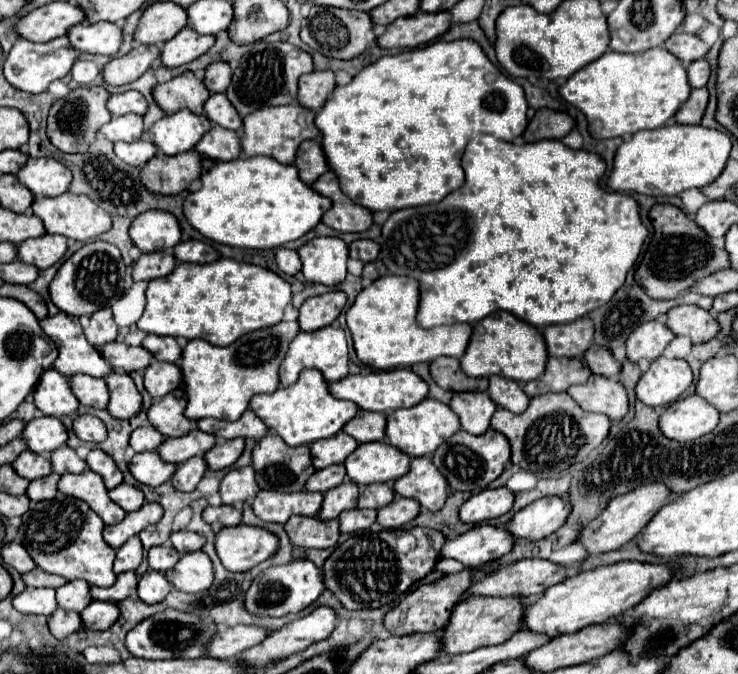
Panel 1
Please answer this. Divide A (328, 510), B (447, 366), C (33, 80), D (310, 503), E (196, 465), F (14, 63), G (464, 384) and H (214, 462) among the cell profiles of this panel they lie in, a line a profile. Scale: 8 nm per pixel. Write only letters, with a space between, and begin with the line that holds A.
A
B G
C F
D
E
H

